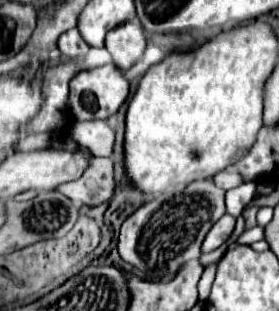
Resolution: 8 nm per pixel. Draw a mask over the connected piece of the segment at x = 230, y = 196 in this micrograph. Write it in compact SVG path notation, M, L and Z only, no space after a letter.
M243 183L243 185L235 187L235 189L229 189L229 191L225 193L227 213L233 215L233 217L239 217L241 211L243 211L243 207L253 199L255 189L257 189L255 183Z

